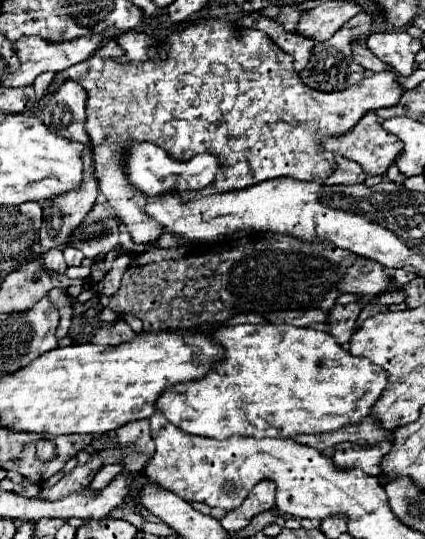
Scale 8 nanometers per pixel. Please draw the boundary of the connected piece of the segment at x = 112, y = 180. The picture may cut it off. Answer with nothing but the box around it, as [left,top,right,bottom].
[45,20,404,244]

